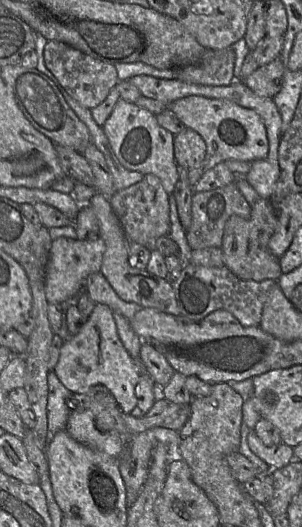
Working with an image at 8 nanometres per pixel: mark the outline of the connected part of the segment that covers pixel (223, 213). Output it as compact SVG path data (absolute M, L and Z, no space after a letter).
M232 182L218 189L195 192L192 198L191 210L192 221L186 231L186 239L191 249L222 248L224 228L227 220L233 215L249 218L251 205L239 191L236 183Z

